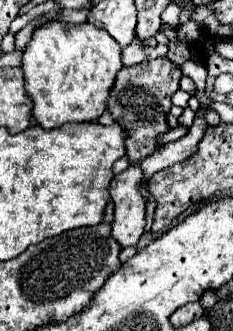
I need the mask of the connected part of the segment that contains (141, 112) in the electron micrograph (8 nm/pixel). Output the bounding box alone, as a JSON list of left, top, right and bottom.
[109,58,181,162]

